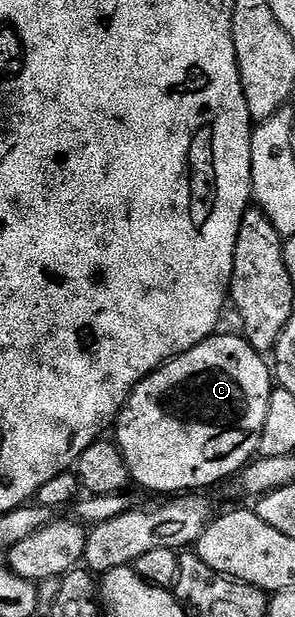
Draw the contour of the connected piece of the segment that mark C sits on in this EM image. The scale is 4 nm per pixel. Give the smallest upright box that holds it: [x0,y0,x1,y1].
[113,335,273,495]

